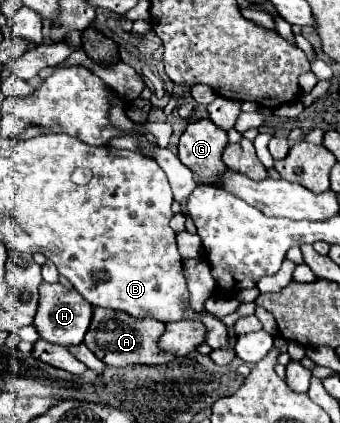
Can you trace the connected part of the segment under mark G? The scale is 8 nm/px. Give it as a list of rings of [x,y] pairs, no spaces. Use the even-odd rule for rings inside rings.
[[[210,118],[188,122],[178,142],[178,158],[196,174],[198,182],[214,184],[226,170],[222,162],[222,150],[226,142],[226,132]]]

